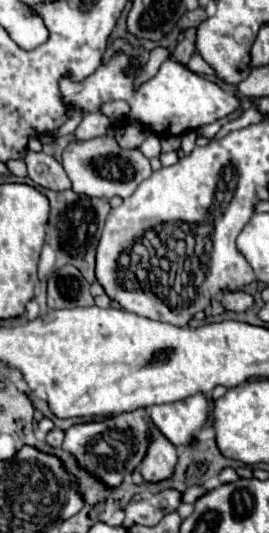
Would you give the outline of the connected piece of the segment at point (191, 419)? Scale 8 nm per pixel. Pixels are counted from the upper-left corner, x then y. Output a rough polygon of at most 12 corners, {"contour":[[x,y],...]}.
{"contour":[[202,394],[150,408],[174,446],[192,446],[208,422]]}

